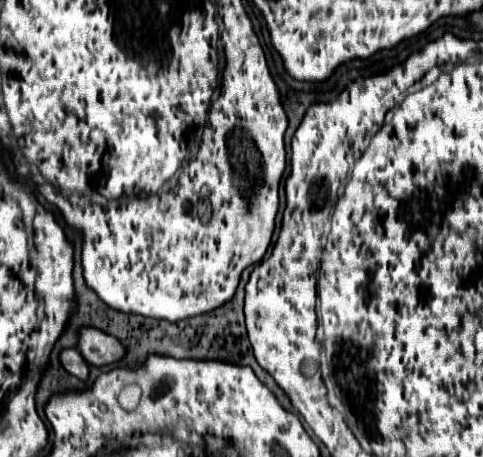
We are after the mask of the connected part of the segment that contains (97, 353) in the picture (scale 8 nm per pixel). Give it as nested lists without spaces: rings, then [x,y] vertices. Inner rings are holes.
[[[80,328],[78,350],[84,360],[94,366],[112,364],[124,354],[124,346],[114,336],[100,332],[98,328]]]

